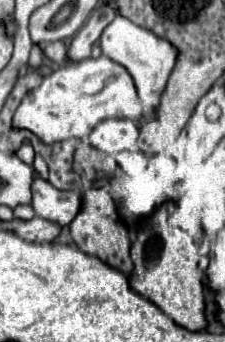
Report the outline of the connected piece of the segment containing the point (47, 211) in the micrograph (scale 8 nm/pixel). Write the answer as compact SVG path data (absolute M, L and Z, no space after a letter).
M35 175L33 181L33 209L39 217L49 219L59 225L69 225L75 219L75 213L83 207L83 193L59 191L49 181L43 181Z

